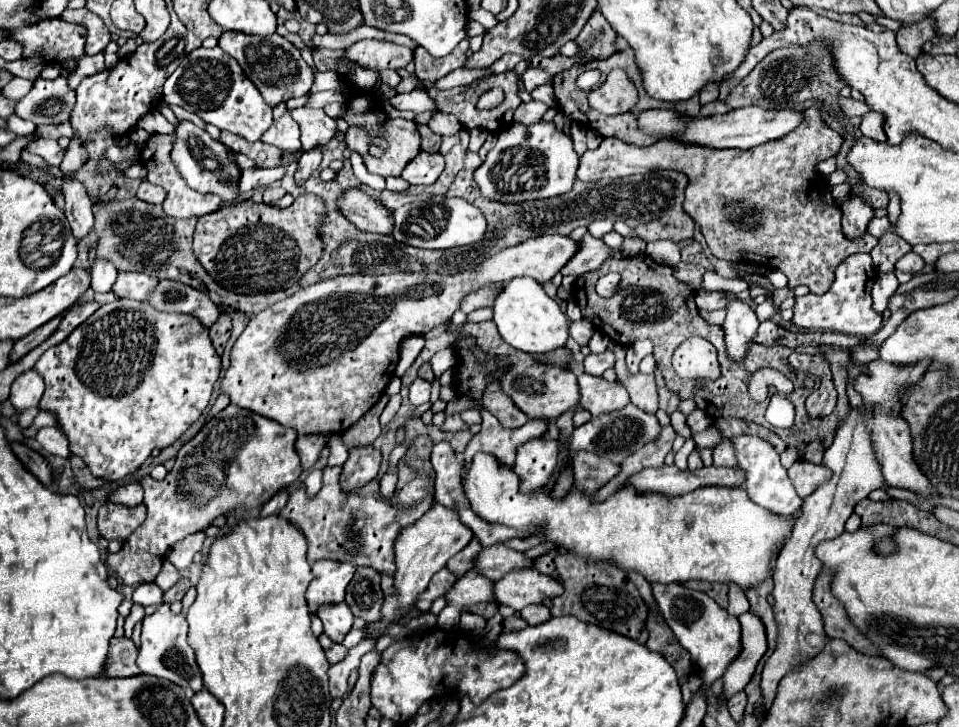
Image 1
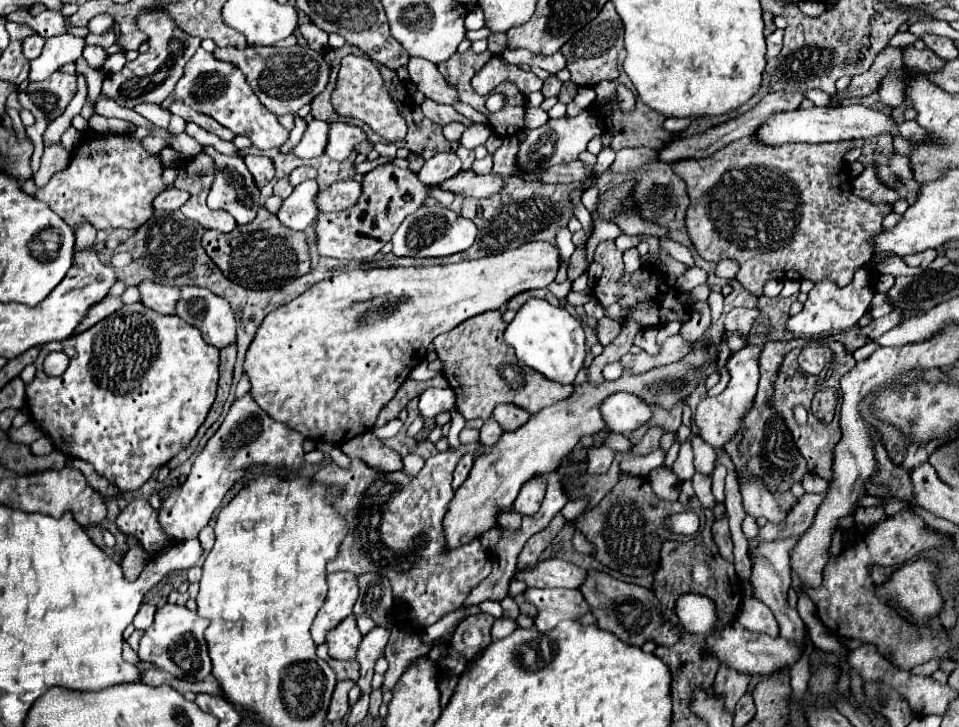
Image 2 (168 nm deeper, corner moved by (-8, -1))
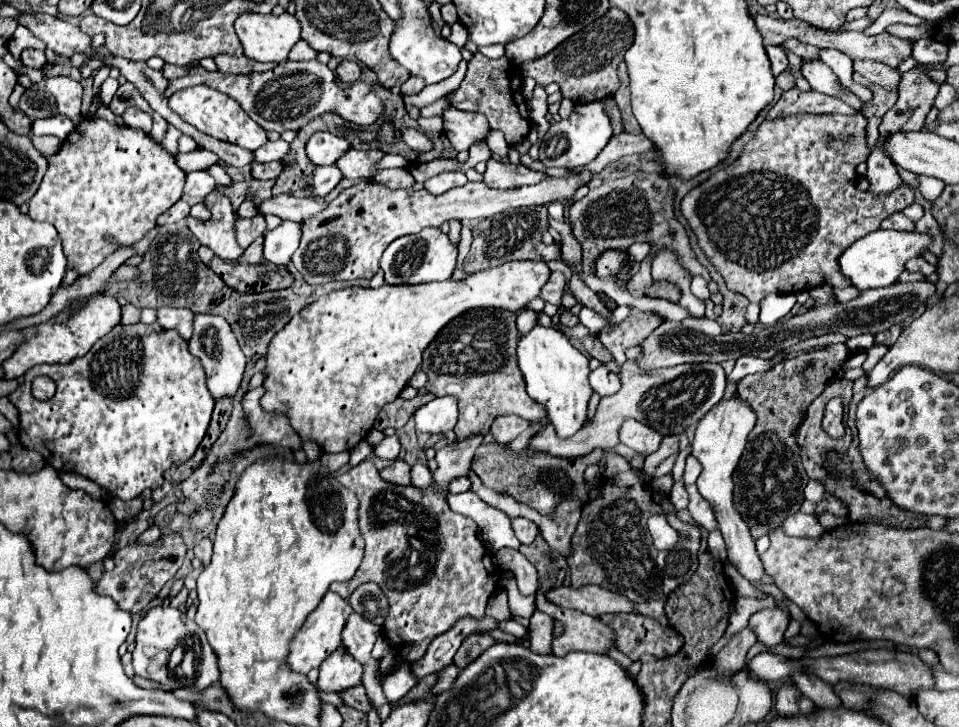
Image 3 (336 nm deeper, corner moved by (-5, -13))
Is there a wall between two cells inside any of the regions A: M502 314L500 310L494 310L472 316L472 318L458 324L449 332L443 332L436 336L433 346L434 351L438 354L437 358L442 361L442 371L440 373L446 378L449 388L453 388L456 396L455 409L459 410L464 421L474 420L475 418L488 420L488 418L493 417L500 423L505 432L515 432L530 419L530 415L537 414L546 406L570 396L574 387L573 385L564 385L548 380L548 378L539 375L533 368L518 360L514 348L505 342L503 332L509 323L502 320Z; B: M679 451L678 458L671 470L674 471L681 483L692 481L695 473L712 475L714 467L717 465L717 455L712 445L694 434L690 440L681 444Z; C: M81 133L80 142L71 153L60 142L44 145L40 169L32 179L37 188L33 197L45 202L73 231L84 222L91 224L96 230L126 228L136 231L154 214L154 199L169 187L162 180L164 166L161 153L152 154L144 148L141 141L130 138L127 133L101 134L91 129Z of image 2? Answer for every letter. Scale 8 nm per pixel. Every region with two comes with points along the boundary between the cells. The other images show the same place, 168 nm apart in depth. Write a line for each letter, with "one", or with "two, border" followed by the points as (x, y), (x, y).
A: two, border (531, 414), (514, 403), (499, 403), (492, 410), (492, 416)
B: two, border (690, 440), (692, 465), (696, 472)
C: two, border (71, 153), (65, 167), (37, 189)

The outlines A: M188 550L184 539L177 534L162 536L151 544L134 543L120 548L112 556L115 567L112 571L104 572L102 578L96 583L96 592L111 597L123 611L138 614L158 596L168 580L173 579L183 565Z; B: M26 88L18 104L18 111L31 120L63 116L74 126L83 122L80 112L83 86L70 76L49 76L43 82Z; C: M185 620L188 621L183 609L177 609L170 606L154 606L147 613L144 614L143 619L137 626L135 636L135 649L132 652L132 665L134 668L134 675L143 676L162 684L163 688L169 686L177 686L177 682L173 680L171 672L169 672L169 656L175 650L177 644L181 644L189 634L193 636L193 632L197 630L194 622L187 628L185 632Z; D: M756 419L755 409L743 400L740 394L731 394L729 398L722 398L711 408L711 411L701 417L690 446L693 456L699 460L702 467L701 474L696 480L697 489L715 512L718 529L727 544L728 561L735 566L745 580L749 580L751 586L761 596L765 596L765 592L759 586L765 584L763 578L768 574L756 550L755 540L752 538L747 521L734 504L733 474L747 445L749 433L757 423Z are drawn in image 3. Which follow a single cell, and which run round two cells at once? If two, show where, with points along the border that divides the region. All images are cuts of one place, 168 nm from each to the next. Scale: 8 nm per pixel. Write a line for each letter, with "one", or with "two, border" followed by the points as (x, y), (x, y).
A: one
B: one
C: one
D: one

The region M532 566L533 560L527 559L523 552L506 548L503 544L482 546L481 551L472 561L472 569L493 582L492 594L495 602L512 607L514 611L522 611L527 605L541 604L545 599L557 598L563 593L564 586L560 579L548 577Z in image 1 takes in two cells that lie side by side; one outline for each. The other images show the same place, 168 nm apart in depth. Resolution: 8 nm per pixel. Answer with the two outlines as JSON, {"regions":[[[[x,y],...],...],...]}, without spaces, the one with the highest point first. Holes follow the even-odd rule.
{"regions":[[[[503,544],[482,546],[481,551],[472,561],[472,569],[478,571],[483,577],[487,577],[491,582],[500,579],[508,571],[532,566],[533,560],[527,559],[523,552],[506,548]]],[[[534,568],[508,571],[493,581],[492,594],[499,605],[522,611],[527,605],[541,604],[545,599],[557,598],[563,593],[561,580],[548,577]]]]}

